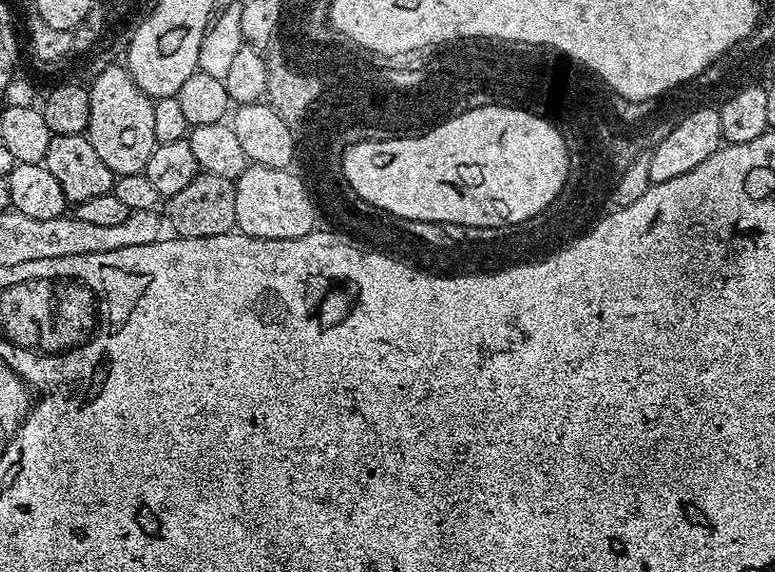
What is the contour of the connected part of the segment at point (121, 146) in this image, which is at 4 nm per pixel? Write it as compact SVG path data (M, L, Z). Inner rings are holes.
M109 63L90 84L90 122L86 133L88 141L98 153L98 158L110 167L112 174L125 176L144 171L150 154L157 146L154 134L154 101L134 82L127 67Z

